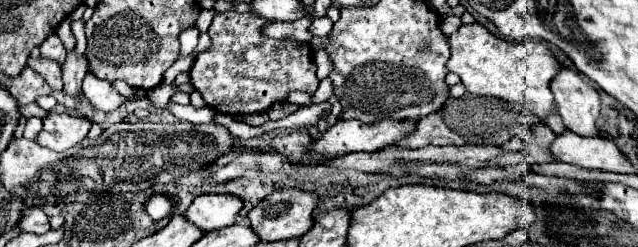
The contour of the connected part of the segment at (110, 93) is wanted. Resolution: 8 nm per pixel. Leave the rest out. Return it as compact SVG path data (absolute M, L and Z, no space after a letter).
M88 73L84 77L84 83L82 83L82 95L98 109L102 111L112 111L116 107L120 107L122 103L126 102L126 97L120 95L118 91L114 91L110 87L108 81L100 81L98 77L94 77L92 73Z

